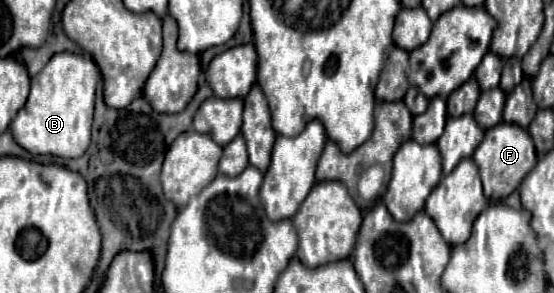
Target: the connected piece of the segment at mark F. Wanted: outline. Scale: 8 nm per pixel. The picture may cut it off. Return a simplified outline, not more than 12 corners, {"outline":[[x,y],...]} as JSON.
{"outline":[[524,128],[486,130],[472,158],[484,196],[500,200],[534,168]]}

